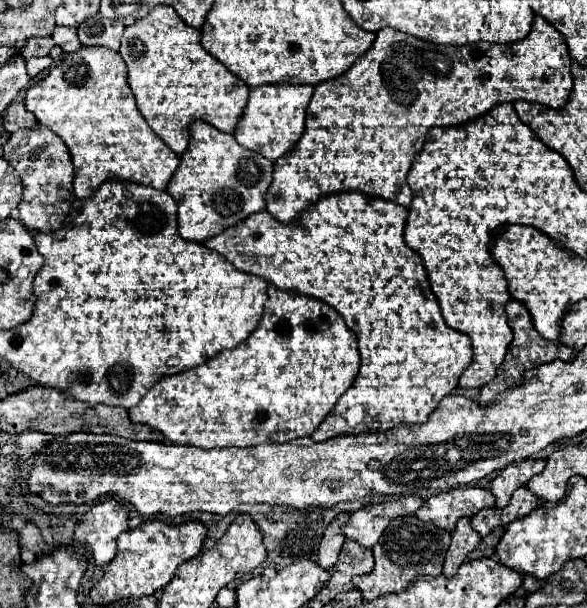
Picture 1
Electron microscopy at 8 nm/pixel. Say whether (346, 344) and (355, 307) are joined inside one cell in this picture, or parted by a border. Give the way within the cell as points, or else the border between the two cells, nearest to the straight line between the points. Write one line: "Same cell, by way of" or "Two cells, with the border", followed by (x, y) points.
Two cells, with the border (317, 298), (332, 306), (334, 310), (337, 310), (344, 317), (348, 328), (351, 328), (357, 336), (361, 362), (358, 375), (353, 383)

